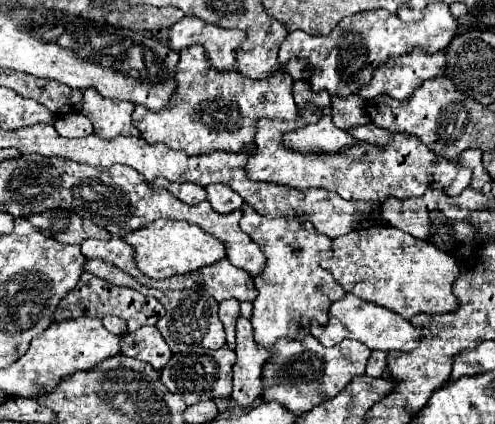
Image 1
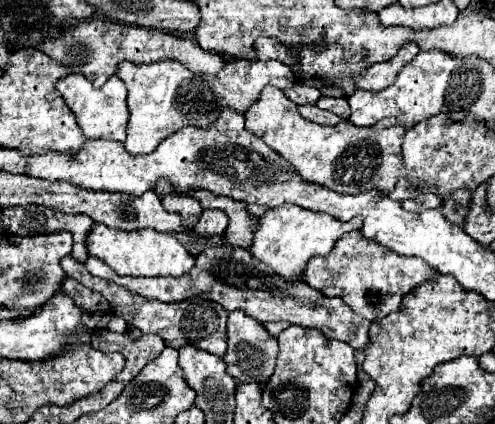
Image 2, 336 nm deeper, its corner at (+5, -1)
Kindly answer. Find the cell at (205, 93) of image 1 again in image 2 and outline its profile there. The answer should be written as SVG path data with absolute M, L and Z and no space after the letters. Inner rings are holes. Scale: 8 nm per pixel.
M158 60L152 64L120 62L116 74L128 88L128 138L124 142L130 154L150 154L156 146L178 132L184 126L208 128L220 114L220 108L232 106L232 110L246 112L252 102L258 100L264 86L276 86L280 90L294 84L294 76L280 60L228 62L218 74L196 74L184 68L178 60Z

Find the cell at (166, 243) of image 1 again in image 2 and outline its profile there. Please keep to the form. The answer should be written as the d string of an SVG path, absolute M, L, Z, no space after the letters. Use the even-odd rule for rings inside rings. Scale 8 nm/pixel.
M94 224L94 228L88 232L86 244L90 256L100 258L120 276L182 276L194 266L194 258L174 236L160 234L156 230L122 232L102 224Z

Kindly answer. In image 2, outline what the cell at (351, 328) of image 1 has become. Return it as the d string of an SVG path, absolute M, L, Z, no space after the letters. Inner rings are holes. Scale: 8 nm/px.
M208 248L196 258L196 264L190 272L186 272L180 278L124 278L116 274L110 266L106 266L102 260L96 260L90 256L84 262L86 270L92 276L102 276L106 280L116 282L118 286L124 286L140 296L156 298L162 302L180 302L190 296L202 296L206 300L218 302L228 312L242 310L248 316L260 320L260 322L278 322L286 320L290 324L302 326L302 328L316 328L324 332L324 336L342 340L350 344L352 348L366 348L368 346L368 320L360 320L358 316L340 300L340 298L326 298L316 288L298 282L288 282L282 276L278 276L270 266L260 264L248 250L240 248Z

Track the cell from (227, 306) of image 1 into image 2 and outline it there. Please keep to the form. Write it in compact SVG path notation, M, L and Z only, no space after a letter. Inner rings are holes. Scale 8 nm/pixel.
M234 310L228 316L228 350L224 354L226 372L236 382L268 382L278 358L278 340L270 336L262 322L246 316L240 310Z

